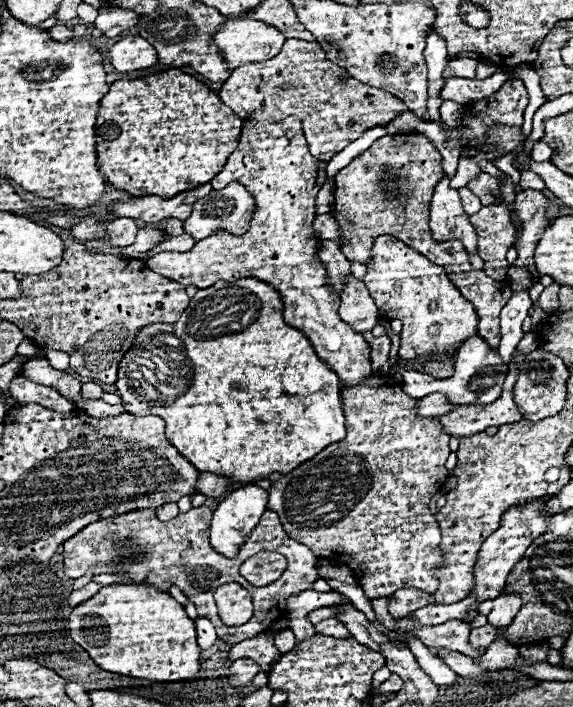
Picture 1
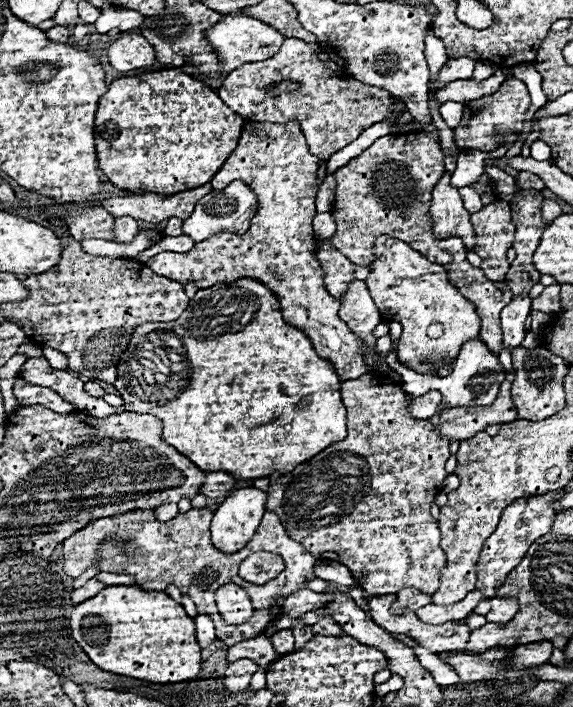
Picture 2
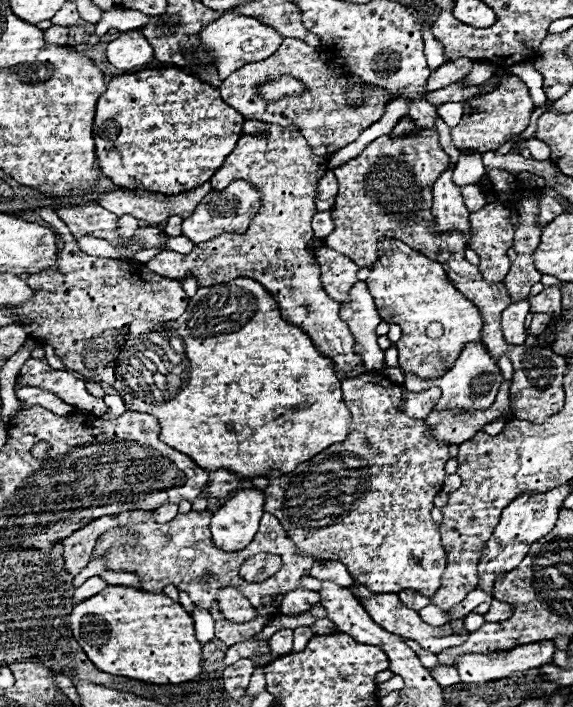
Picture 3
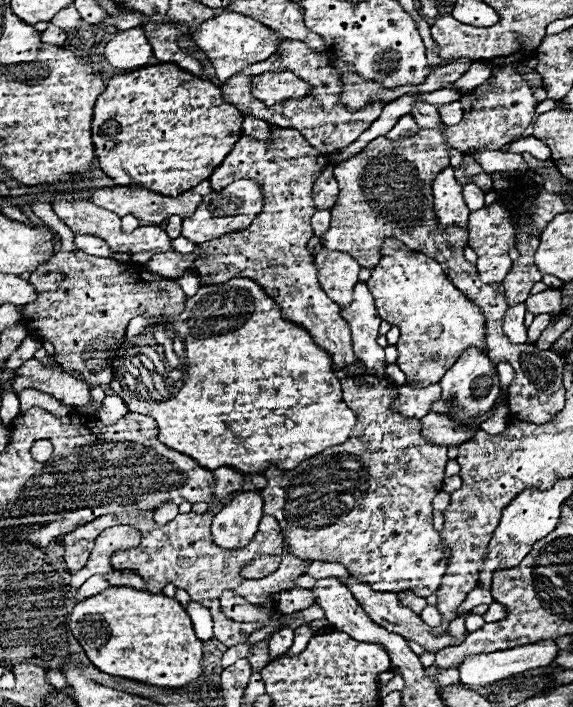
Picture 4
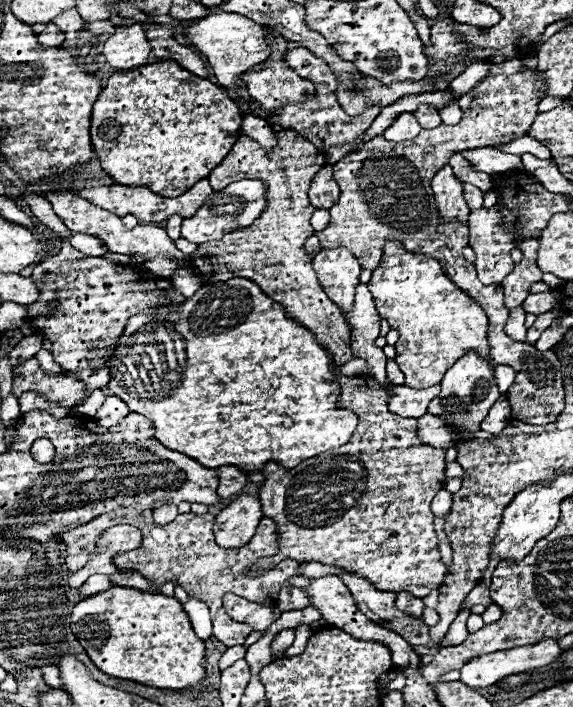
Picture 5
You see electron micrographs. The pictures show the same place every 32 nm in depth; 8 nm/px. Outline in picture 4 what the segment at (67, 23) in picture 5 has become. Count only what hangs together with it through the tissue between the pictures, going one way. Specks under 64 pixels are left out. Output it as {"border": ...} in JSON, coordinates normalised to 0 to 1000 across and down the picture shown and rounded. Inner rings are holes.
{"border":[[[122,6],[119,11],[108,11],[108,14],[91,25],[91,34],[98,34],[98,37],[112,40],[112,42],[119,45],[119,51],[122,51],[122,54],[129,54],[129,42],[133,42],[133,40],[140,40],[143,28],[140,28],[140,23],[136,23],[136,17],[133,17],[129,6]]]}

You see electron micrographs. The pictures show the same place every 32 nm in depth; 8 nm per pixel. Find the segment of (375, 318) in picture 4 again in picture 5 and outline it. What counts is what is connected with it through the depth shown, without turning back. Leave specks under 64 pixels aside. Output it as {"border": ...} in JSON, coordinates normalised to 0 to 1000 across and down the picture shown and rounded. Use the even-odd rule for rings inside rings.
{"border":[[[639,402],[621,405],[618,430],[607,441],[600,441],[611,464],[614,464],[614,498],[621,506],[635,506],[642,512],[646,529],[663,537],[663,543],[674,543],[674,504],[667,492],[653,487],[653,481],[663,475],[663,447],[653,436],[649,416]]]}

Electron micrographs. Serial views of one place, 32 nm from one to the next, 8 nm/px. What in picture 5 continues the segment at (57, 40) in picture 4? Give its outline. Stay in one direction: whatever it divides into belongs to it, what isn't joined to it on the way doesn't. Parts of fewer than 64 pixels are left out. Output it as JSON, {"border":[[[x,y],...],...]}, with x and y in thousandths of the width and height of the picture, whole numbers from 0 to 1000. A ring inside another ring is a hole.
{"border":[[[91,31],[80,37],[77,45],[66,48],[66,59],[73,65],[108,65],[112,57],[115,57],[112,45],[105,45],[105,40],[98,34],[91,34]]]}

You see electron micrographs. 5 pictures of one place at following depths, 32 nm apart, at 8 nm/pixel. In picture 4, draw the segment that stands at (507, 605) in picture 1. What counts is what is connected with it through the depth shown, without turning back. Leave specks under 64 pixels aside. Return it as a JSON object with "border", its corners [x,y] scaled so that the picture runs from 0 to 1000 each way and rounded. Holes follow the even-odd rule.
{"border":[[[859,851],[855,860],[852,860],[852,866],[843,870],[843,874],[846,880],[855,881],[876,877],[876,874],[883,874],[883,871],[887,871],[883,857],[876,857],[876,854],[869,854],[869,851]]]}

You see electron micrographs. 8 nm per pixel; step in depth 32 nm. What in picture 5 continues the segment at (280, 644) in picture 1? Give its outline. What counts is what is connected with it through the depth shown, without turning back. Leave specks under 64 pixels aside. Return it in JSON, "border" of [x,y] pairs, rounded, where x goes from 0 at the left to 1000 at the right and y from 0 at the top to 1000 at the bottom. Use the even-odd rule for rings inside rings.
{"border":[[[503,888],[503,891],[496,891],[496,894],[485,894],[485,897],[478,900],[478,905],[475,905],[475,925],[478,925],[478,928],[496,925],[496,922],[510,914],[510,908],[513,908],[513,891],[510,891],[510,888]]]}

